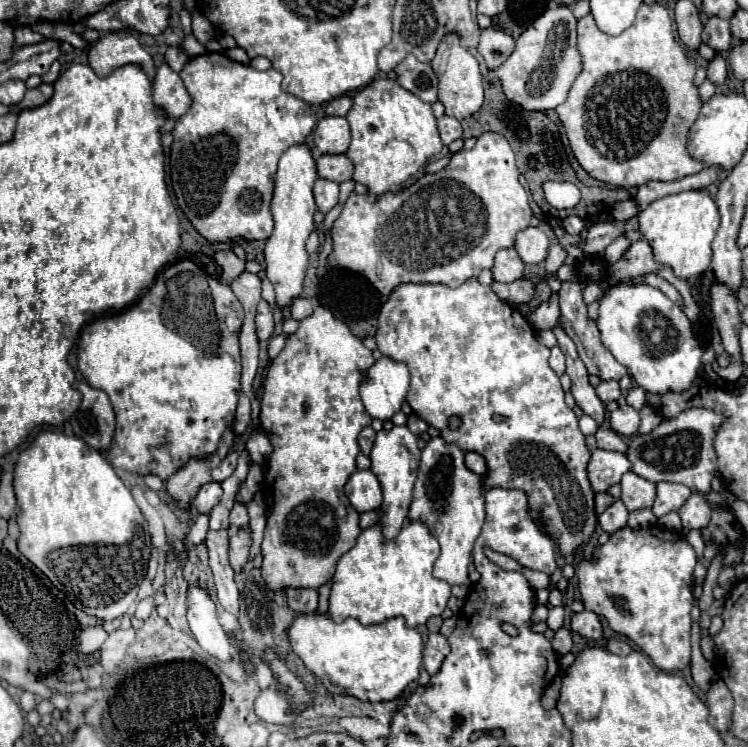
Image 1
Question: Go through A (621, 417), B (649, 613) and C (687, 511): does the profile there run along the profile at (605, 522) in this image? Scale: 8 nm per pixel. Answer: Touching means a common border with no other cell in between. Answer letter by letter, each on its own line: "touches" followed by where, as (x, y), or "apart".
A: apart
B: touches (619, 529)
C: apart

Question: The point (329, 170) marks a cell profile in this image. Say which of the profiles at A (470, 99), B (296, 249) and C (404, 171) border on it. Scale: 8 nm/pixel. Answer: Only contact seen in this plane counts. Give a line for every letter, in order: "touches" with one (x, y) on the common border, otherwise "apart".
A: apart
B: touches (316, 165)
C: touches (352, 163)

